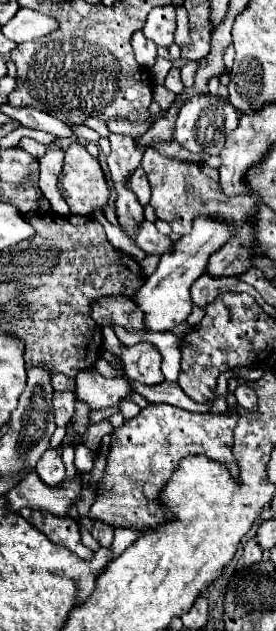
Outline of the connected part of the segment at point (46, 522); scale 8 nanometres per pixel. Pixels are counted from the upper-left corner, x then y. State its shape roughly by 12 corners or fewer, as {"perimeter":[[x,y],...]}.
{"perimeter":[[39,509],[19,513],[53,543],[81,559],[93,551],[81,543],[79,524],[68,515]]}

